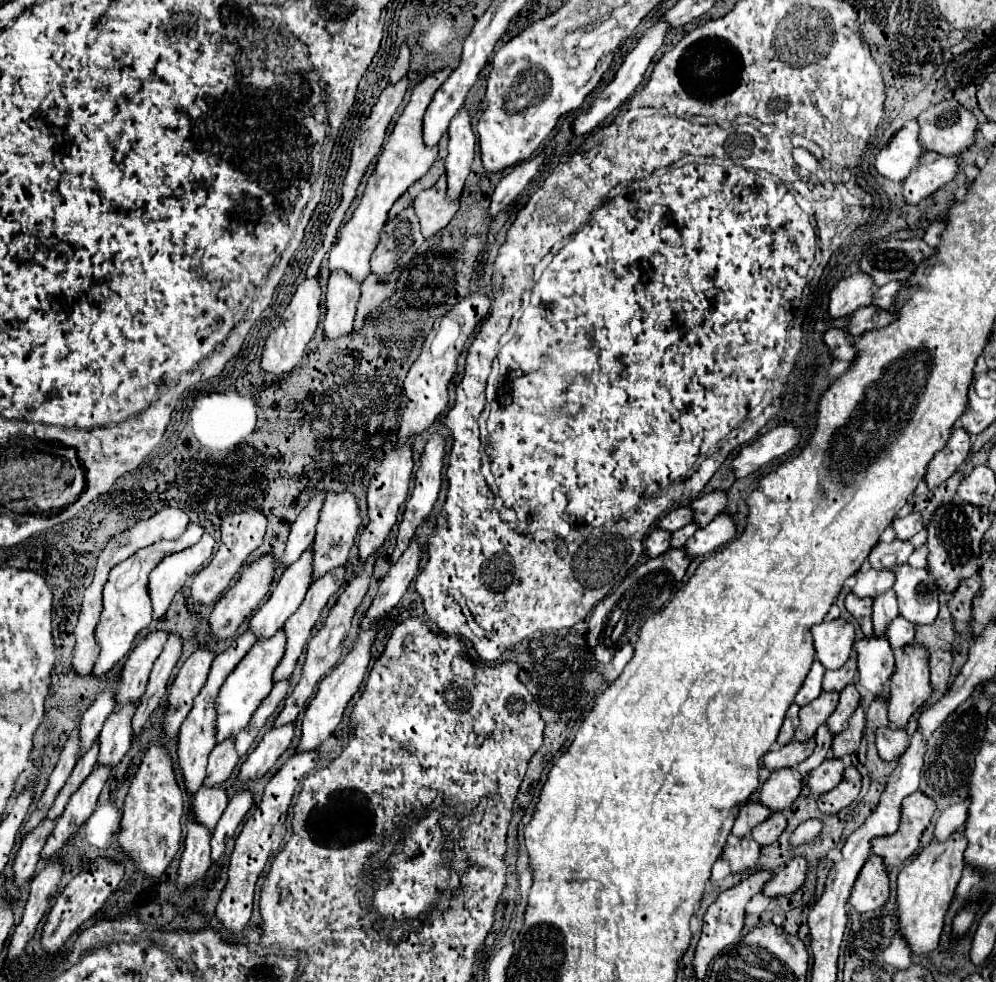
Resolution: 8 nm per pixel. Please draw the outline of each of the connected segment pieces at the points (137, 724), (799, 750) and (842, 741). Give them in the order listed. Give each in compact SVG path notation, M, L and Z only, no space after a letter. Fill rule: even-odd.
M168 636L162 654L154 662L154 668L152 668L146 692L140 698L140 706L136 708L136 714L132 718L132 732L134 732L134 736L142 732L142 726L148 722L150 714L158 708L158 704L160 704L164 692L166 692L170 672L172 672L172 668L176 666L176 662L180 658L180 650L182 650L182 640L178 636Z
M814 738L806 740L806 742L790 742L786 746L782 746L780 750L772 750L764 756L764 766L768 770L780 770L780 768L794 768L798 766L802 760L806 760L810 756L810 752L814 752Z
M858 706L854 716L850 716L850 720L848 720L848 728L844 732L840 732L832 742L834 758L842 758L846 754L854 754L860 748L862 730L864 730L864 708Z

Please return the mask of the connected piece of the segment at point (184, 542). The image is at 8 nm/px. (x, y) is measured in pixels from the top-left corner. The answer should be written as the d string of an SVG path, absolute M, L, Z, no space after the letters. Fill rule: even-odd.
M190 522L188 530L180 538L176 538L176 540L160 540L160 542L148 546L148 548L142 548L140 552L136 552L134 556L130 556L128 560L116 564L110 570L108 582L104 586L104 592L102 592L102 616L100 616L96 634L94 634L96 640L98 640L98 646L100 646L100 654L98 654L98 660L96 660L94 670L92 670L94 676L108 674L132 650L134 640L140 634L140 630L150 626L150 622L152 622L152 606L150 606L150 598L148 598L148 592L146 592L148 574L158 566L158 562L164 556L180 552L184 548L190 548L192 544L196 544L202 538L202 534L204 534L204 530L198 524Z

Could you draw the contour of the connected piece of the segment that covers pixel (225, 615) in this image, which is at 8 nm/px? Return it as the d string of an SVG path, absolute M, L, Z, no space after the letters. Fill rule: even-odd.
M268 554L268 556L262 556L260 560L256 560L252 566L244 568L242 570L242 576L240 580L236 582L236 586L232 586L216 604L214 604L214 610L208 618L208 628L210 628L210 634L216 642L222 642L222 640L228 640L236 634L238 626L264 602L266 594L268 594L268 588L270 588L270 582L274 578L274 556Z

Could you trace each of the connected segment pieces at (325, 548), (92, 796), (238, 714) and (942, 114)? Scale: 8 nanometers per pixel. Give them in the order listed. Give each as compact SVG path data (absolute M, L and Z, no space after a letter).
M350 492L326 496L322 512L320 512L320 522L316 526L316 538L312 544L312 564L314 564L312 580L316 580L318 576L332 572L334 568L346 564L348 552L354 546L354 538L356 538L360 526L362 526L362 520L358 516L358 506L356 506L356 500Z
M98 766L92 770L92 774L84 780L84 784L72 794L64 814L56 820L54 832L48 836L46 846L42 848L42 860L50 860L64 848L64 844L70 840L72 834L76 834L82 824L90 818L90 814L96 810L96 802L100 796L100 790L106 784L110 768Z
M280 630L276 636L268 638L268 640L260 640L256 642L250 652L242 658L242 662L234 668L234 672L226 678L226 682L220 688L218 700L216 700L216 742L220 744L222 740L234 738L236 732L242 732L242 728L246 728L246 724L250 722L252 714L258 710L258 704L262 704L262 700L270 694L272 688L272 672L278 666L278 662L284 656L284 632Z
M944 100L918 116L920 140L928 150L958 156L976 142L978 120L958 100Z

